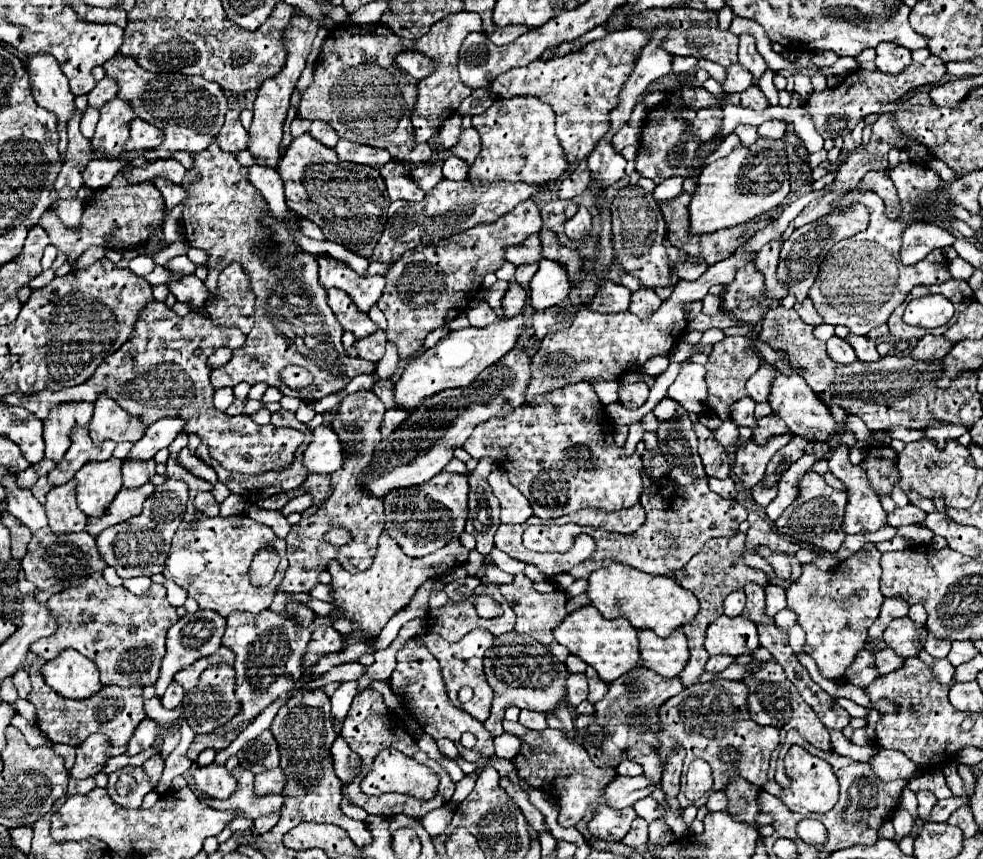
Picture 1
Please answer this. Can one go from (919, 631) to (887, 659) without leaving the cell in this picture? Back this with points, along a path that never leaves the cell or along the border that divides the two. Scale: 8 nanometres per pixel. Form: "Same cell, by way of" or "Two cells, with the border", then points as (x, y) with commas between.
Two cells, with the border (888, 646), (891, 649), (893, 649), (893, 651), (895, 651), (897, 655), (906, 658)

